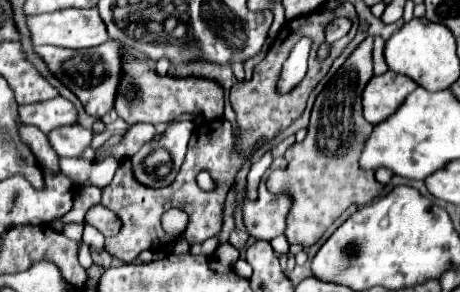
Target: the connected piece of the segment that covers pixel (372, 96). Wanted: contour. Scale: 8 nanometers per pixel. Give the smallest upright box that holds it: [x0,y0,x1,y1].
[362,70,418,124]

